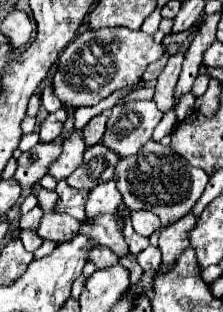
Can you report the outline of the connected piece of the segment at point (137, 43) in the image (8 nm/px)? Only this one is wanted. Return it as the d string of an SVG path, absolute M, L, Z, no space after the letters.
M102 27L102 29L86 29L80 33L60 55L56 73L52 77L52 85L62 103L72 107L90 107L100 103L116 89L124 89L142 79L144 69L160 59L164 47L154 43L152 35L144 31L132 31L128 27Z

